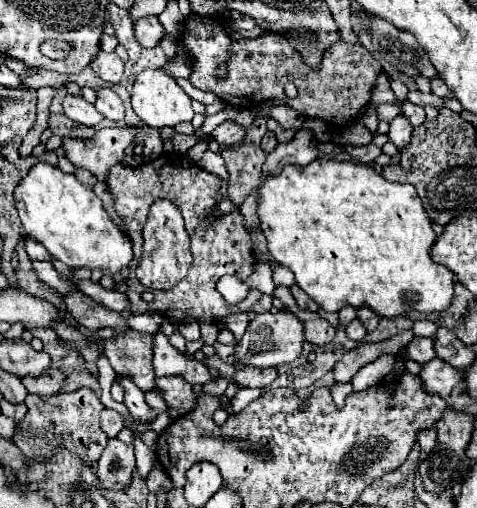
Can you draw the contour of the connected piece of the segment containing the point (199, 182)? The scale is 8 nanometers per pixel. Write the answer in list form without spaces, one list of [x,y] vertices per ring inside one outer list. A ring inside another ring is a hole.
[[[161,154],[157,160],[151,160],[149,164],[141,166],[123,166],[115,164],[111,166],[105,184],[113,196],[113,208],[127,226],[127,232],[133,240],[133,262],[129,264],[129,280],[127,280],[127,298],[133,304],[133,314],[143,314],[143,312],[159,312],[165,314],[167,320],[173,322],[183,322],[183,320],[221,320],[229,314],[235,312],[249,312],[255,308],[255,304],[261,298],[261,292],[251,288],[245,300],[239,304],[229,304],[225,298],[215,290],[215,282],[223,274],[233,274],[239,280],[247,280],[253,272],[255,258],[251,254],[251,236],[243,226],[243,216],[239,212],[231,214],[219,214],[215,220],[207,218],[207,212],[211,212],[217,204],[215,194],[219,190],[219,178],[205,172],[201,166],[193,164],[187,156],[183,154]],[[157,198],[169,198],[173,200],[185,218],[185,228],[191,234],[191,250],[193,250],[193,266],[191,272],[171,290],[153,290],[155,298],[151,302],[145,302],[141,294],[147,290],[137,278],[135,278],[135,268],[139,264],[141,252],[143,252],[143,224],[147,220],[147,210]]]

